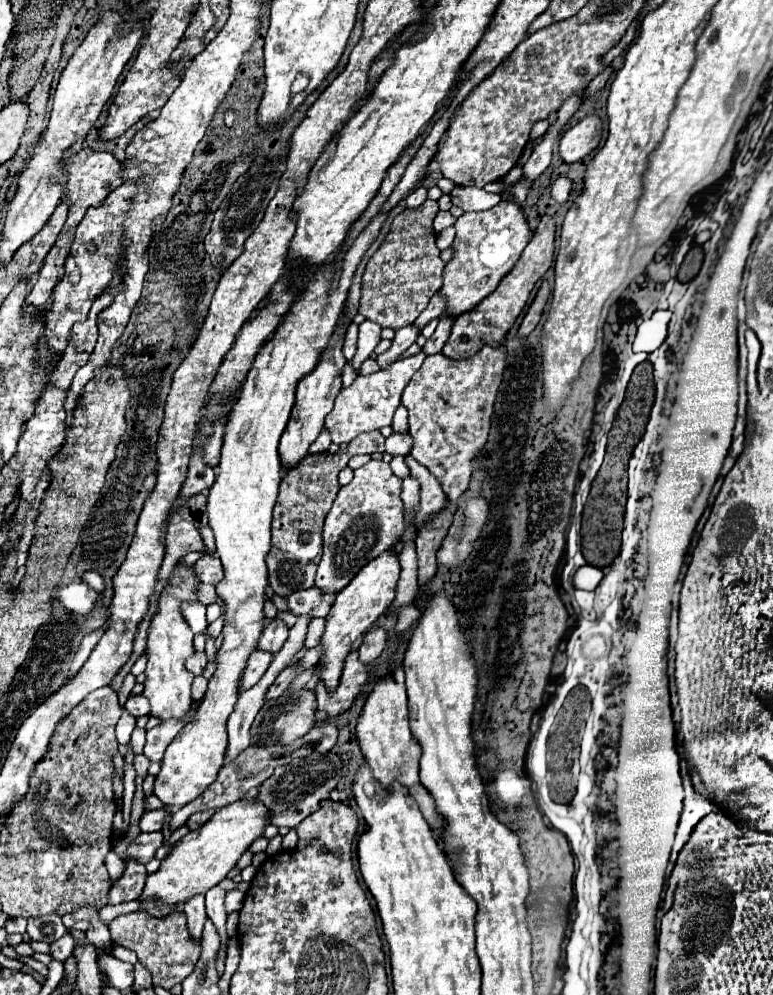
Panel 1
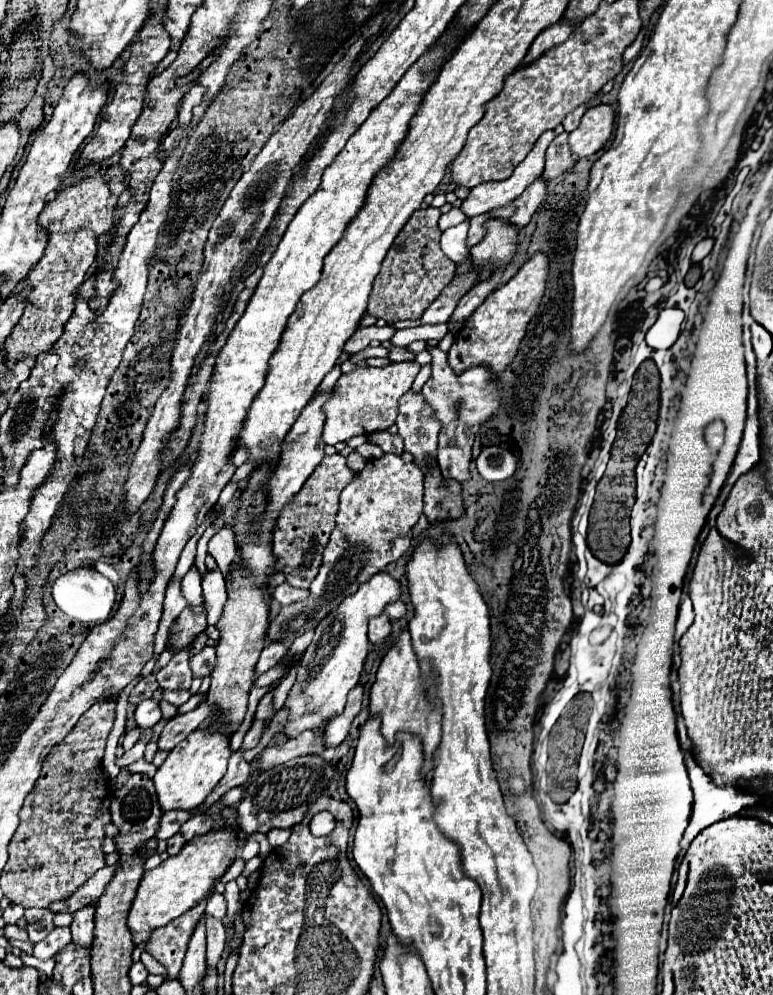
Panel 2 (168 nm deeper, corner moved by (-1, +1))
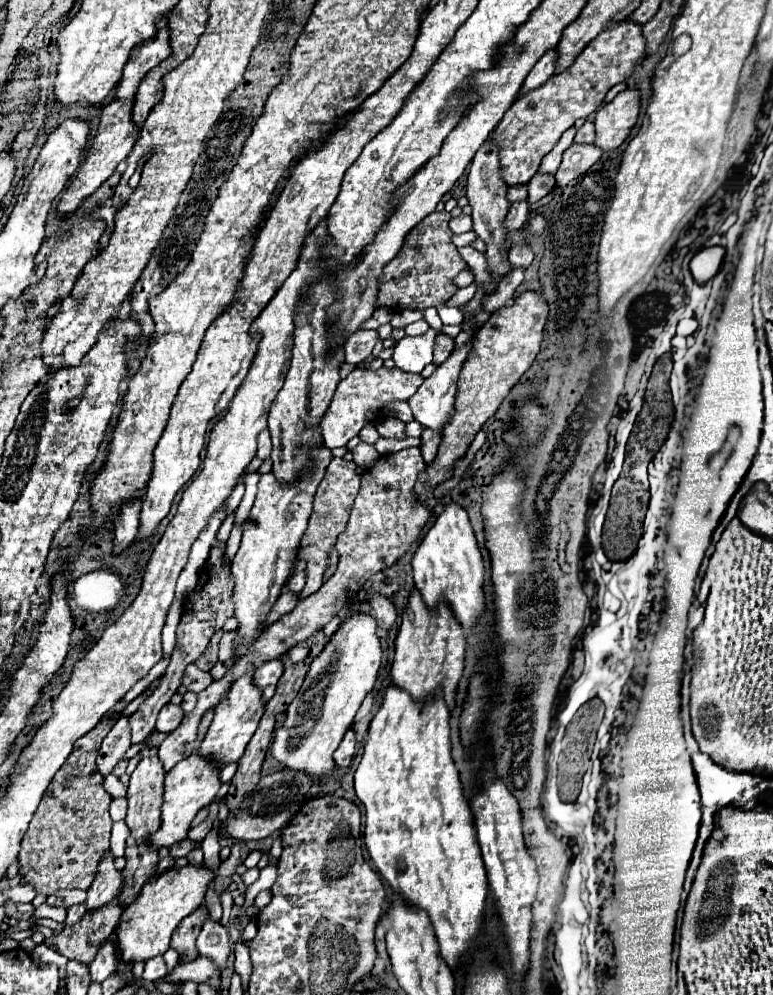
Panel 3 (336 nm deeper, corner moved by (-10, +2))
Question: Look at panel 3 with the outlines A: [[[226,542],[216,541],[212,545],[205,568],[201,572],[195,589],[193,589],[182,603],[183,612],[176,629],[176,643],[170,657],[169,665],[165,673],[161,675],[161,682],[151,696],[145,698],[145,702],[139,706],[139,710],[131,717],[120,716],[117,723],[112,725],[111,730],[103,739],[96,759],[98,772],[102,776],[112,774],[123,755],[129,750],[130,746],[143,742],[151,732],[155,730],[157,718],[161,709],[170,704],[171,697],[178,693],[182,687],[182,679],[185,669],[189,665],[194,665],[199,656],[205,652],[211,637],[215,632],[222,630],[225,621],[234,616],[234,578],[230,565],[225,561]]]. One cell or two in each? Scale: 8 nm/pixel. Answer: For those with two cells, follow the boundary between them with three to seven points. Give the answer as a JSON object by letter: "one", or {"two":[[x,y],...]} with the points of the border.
{"A":{"two":[[129,717],[128,725],[131,744]]}}

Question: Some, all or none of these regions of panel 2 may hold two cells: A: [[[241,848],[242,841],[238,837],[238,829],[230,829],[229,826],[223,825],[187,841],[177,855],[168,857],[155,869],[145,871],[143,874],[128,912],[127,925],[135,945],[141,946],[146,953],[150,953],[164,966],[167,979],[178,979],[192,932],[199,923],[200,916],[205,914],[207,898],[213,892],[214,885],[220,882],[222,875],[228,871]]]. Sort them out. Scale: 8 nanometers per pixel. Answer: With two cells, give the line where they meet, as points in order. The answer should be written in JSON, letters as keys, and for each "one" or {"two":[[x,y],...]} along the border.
{"A":{"two":[[206,900],[201,899],[165,925],[157,926],[147,941],[140,945]]}}

